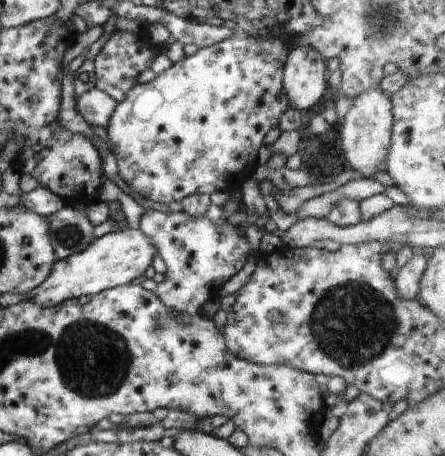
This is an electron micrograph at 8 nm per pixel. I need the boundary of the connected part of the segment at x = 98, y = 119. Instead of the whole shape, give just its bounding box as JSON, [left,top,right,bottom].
[77,87,117,128]

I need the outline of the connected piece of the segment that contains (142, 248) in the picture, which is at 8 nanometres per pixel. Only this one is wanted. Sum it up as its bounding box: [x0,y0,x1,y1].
[28,227,158,308]

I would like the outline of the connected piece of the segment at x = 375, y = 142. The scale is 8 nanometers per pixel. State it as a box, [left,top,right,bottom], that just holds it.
[341,87,393,178]

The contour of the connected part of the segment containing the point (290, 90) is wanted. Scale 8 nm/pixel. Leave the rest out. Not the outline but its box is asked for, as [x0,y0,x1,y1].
[282,48,328,112]

